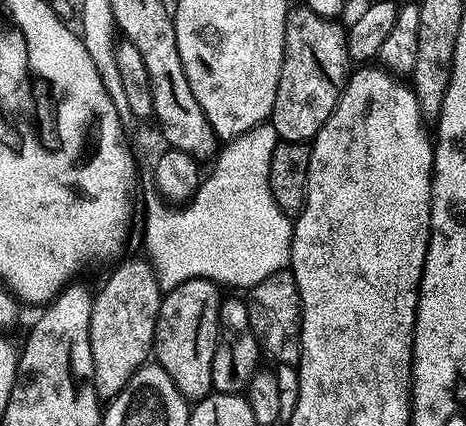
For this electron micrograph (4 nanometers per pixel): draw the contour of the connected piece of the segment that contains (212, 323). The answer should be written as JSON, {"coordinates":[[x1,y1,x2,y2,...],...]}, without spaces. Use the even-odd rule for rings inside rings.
{"coordinates":[[190,279,178,283,159,300,153,359,188,401,204,399,213,391,213,357,221,342,219,291,210,279]]}

